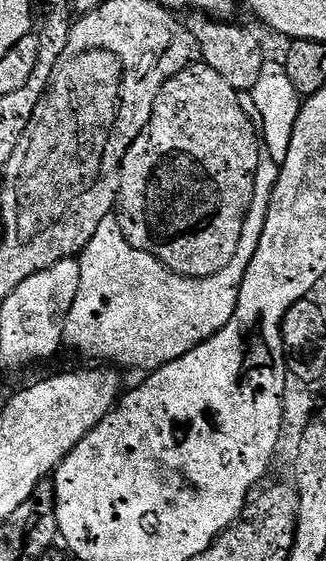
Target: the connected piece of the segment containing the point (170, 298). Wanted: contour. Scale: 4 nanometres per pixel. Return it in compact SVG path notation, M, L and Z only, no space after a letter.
M263 147L260 151L260 163L256 167L252 207L248 211L244 231L240 235L240 247L236 247L232 263L228 263L224 271L211 277L181 277L179 273L173 273L168 267L164 267L164 263L160 263L160 259L132 247L132 243L124 239L117 216L106 217L104 223L96 227L96 235L92 235L92 239L80 254L80 291L76 291L76 303L72 303L66 316L62 336L65 348L75 349L86 357L99 357L102 360L99 362L113 363L123 370L126 368L153 371L188 355L188 351L216 335L216 331L220 331L224 323L232 319L238 306L238 296L246 268L252 255L256 255L256 247L260 247L260 235L264 235L268 203L276 187L279 168L279 162L274 161L272 155L268 155L268 151Z

